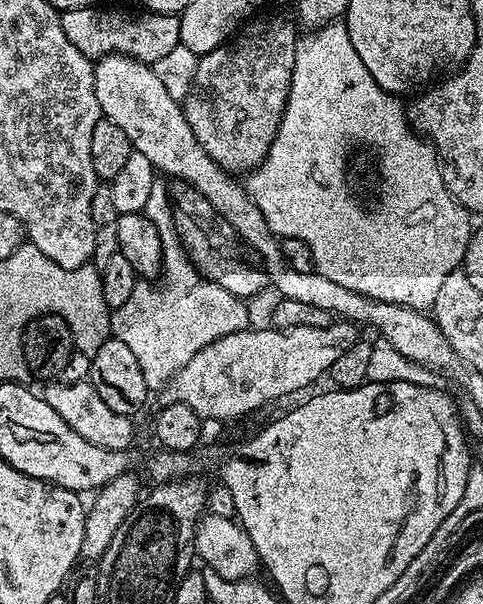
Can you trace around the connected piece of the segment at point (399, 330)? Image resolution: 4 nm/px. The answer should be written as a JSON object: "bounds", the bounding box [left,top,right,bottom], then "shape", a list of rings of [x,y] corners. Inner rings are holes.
{"bounds":[94,54,454,368],"shape":[[[107,54],[105,58],[99,59],[94,66],[94,92],[98,96],[100,113],[105,118],[114,120],[122,132],[126,132],[135,153],[146,156],[150,164],[158,172],[164,170],[168,174],[176,174],[177,179],[183,180],[195,190],[200,190],[210,204],[232,225],[236,237],[240,239],[245,247],[249,246],[262,263],[262,269],[268,275],[271,289],[277,290],[280,298],[299,300],[302,304],[311,304],[314,308],[322,308],[322,312],[335,316],[337,319],[354,322],[357,327],[373,326],[380,333],[379,337],[388,342],[400,355],[411,362],[419,362],[422,366],[436,368],[439,362],[453,361],[454,355],[446,336],[436,326],[435,318],[429,316],[423,310],[415,310],[402,304],[386,304],[382,300],[374,300],[370,296],[362,296],[358,292],[350,292],[350,288],[342,284],[334,284],[334,280],[326,280],[326,276],[317,274],[315,269],[310,272],[297,272],[295,268],[290,268],[290,264],[285,260],[284,253],[280,250],[280,242],[274,237],[272,229],[266,224],[258,204],[254,204],[252,197],[248,195],[247,189],[235,182],[233,175],[229,171],[223,170],[216,161],[210,157],[198,144],[194,132],[184,115],[183,105],[170,92],[166,92],[166,84],[158,80],[155,69],[149,63],[139,62],[130,57],[129,54]]]}

